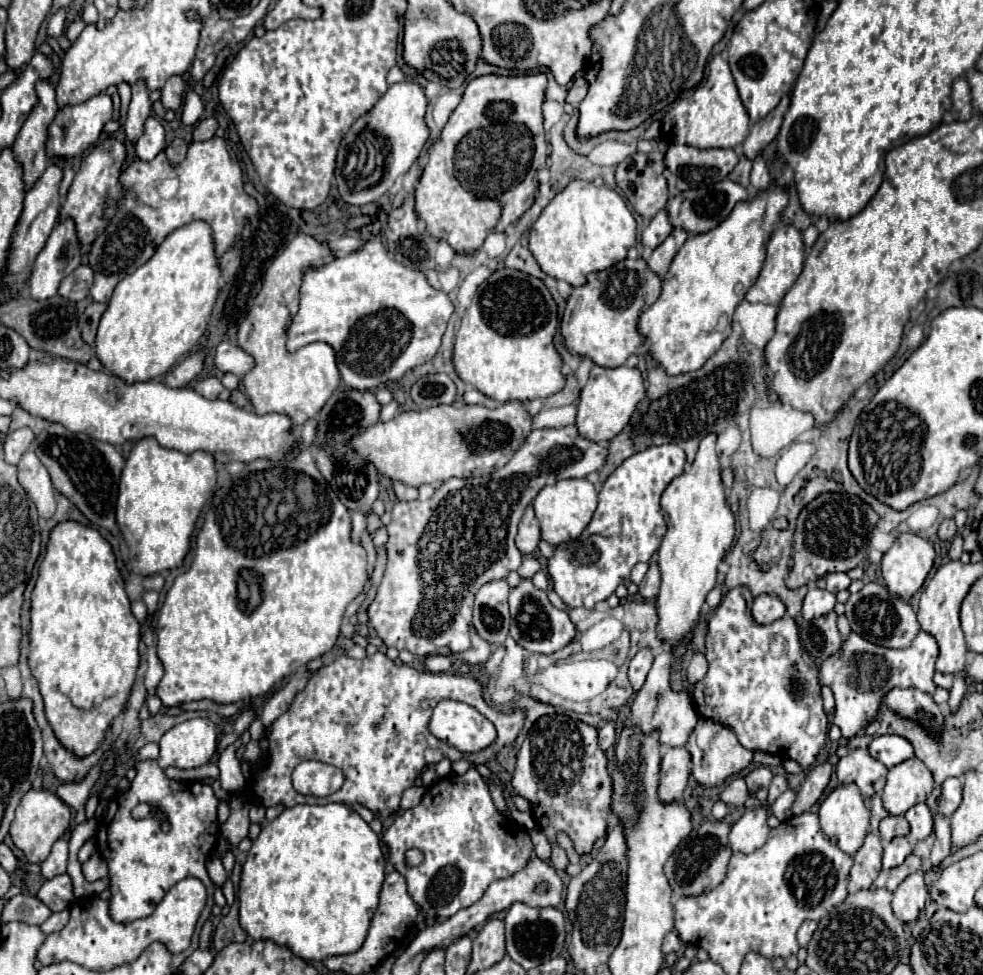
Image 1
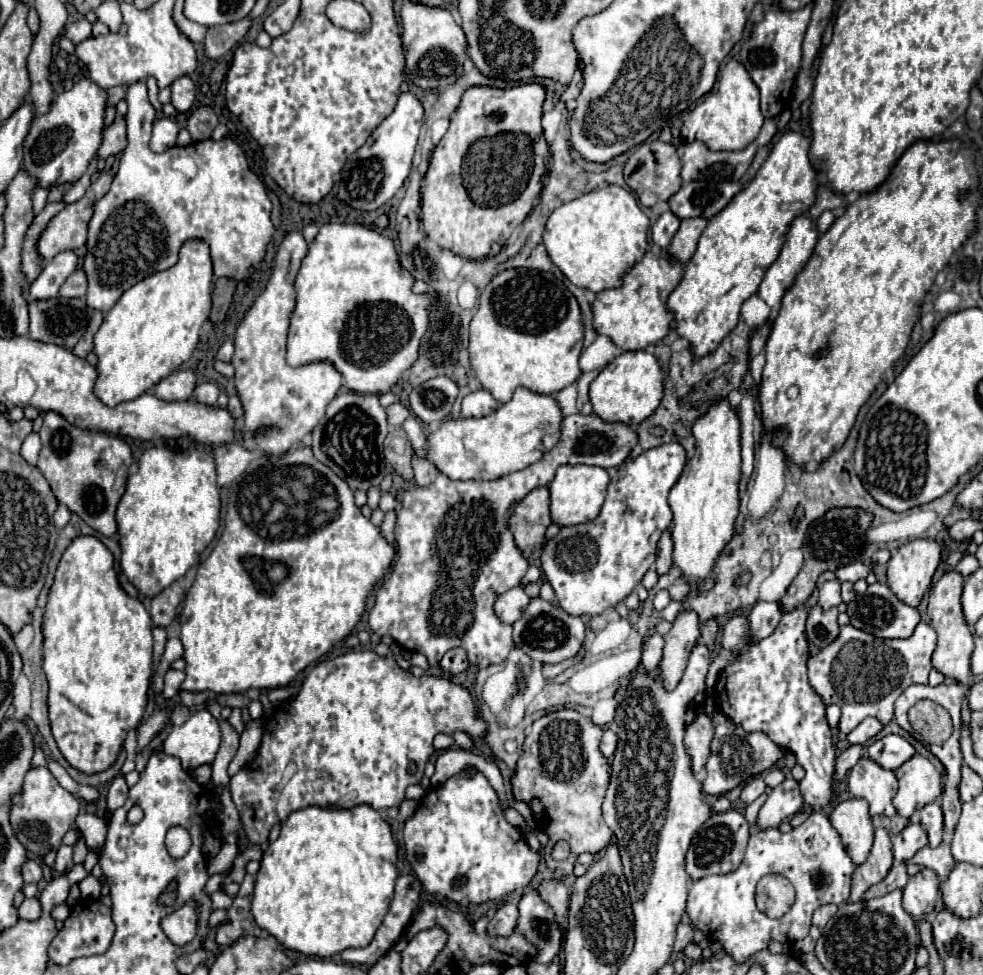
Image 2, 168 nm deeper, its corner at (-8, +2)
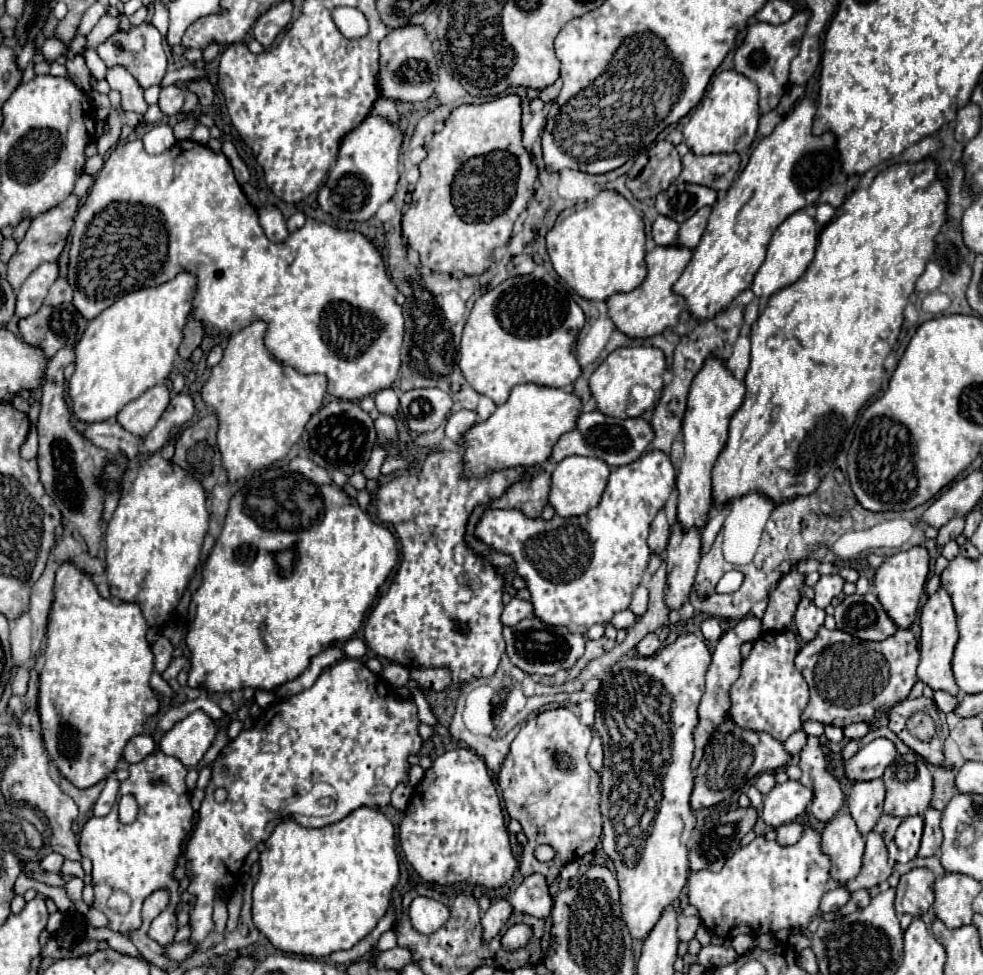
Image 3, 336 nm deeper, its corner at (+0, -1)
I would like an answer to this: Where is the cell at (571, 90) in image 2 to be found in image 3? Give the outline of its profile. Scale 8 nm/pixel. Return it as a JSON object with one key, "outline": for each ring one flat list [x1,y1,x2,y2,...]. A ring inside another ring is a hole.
{"outline":[[558,79,556,83,552,83,550,87,546,87,546,89,542,89,542,91,540,91,540,99,542,99,542,101,546,101,546,103,550,103,550,101,554,101,554,99,558,97,560,89,562,89,562,81]]}

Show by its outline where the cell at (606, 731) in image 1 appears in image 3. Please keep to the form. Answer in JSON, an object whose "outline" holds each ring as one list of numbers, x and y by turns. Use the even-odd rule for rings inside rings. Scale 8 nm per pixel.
{"outline":[[594,735,592,743,590,743,588,761,590,761,590,767,592,767,594,771,600,771,600,769,602,769,602,739,600,739,598,735]]}

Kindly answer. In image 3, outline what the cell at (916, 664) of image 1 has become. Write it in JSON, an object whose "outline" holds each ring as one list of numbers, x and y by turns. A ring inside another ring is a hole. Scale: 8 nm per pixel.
{"outline":[[822,627,818,631,818,637,814,641,806,643,796,655,796,669,804,675,808,687,810,687,810,701,802,713,802,719,820,721,826,725,838,725,842,729,852,723,862,721,870,729,876,729,876,725,872,725,876,713,880,709,884,713,888,713,890,707,894,707,898,701,902,701,910,695,914,683,918,681,918,677,916,677,918,659,920,659,918,641,910,629,898,629,898,633,892,635,890,639,872,643,872,641,860,641,840,629,828,631,826,627]]}

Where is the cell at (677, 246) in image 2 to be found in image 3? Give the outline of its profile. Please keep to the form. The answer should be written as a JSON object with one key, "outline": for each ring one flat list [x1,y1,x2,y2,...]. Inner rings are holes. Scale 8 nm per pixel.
{"outline":[[702,207,688,221,684,221,680,225,680,231,678,231,678,245,694,249,698,245,702,233,704,233,704,229,706,229,708,215,710,215,710,207]]}

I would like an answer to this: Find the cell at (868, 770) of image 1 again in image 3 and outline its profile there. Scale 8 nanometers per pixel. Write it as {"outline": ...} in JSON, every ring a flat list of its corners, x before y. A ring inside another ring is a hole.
{"outline":[[882,779,852,783,846,805,862,835,870,833,876,821,880,819,884,797,886,797,886,789,884,789]]}

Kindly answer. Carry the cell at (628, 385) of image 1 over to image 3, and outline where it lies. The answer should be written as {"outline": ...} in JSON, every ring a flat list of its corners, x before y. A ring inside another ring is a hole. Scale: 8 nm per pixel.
{"outline":[[618,347,618,351,612,351,590,377,590,391,598,405,598,411,608,417,626,419,626,401,628,401,630,389,634,386,645,386,656,394,654,406,648,410,654,409,662,392,662,373,664,371,666,371,666,361,664,361,664,353,660,349]]}

